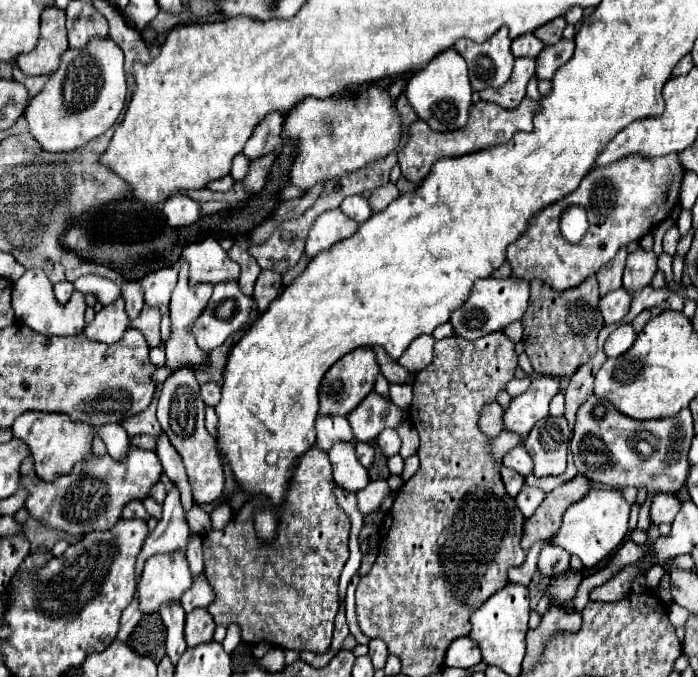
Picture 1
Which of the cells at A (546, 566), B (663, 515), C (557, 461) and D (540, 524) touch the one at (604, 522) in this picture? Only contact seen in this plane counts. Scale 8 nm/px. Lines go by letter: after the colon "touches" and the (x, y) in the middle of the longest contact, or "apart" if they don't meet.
A: touches (560, 546)
B: apart
C: apart
D: touches (565, 512)

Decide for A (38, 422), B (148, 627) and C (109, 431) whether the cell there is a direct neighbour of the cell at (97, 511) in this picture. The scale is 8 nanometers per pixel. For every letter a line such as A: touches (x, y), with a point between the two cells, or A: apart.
A: touches (60, 475)
B: apart
C: touches (119, 460)

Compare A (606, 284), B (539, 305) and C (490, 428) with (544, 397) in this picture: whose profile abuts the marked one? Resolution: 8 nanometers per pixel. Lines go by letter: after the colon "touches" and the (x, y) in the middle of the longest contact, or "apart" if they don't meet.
A: apart
B: touches (547, 374)
C: touches (502, 420)

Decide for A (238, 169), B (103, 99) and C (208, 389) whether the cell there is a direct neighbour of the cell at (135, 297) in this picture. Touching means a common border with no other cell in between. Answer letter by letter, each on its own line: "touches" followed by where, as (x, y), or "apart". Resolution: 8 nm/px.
A: apart
B: apart
C: apart

